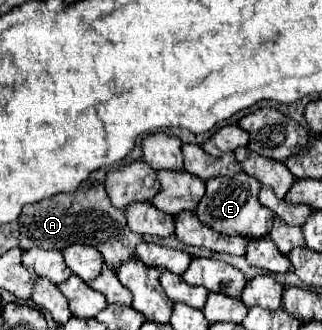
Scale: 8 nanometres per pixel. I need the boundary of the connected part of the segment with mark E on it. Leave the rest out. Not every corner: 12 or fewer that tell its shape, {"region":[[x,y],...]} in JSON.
{"region":[[247,173],[209,179],[195,213],[223,235],[267,237],[275,213]]}

